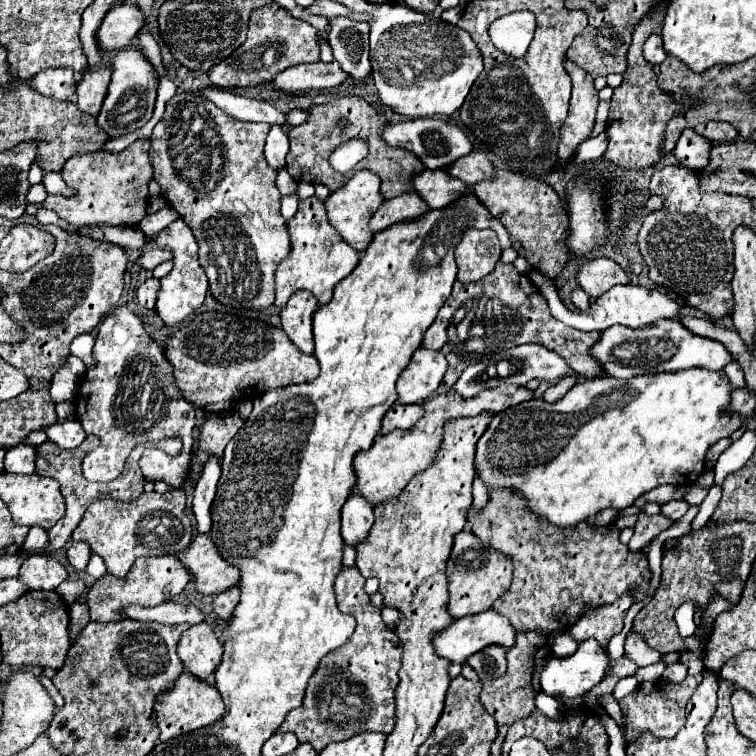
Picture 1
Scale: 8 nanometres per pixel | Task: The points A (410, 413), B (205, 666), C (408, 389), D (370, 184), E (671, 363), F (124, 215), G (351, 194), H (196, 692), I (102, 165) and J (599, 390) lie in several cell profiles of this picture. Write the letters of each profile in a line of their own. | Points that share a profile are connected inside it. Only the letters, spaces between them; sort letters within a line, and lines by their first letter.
A
B
C
D G
E
F I
H
J

